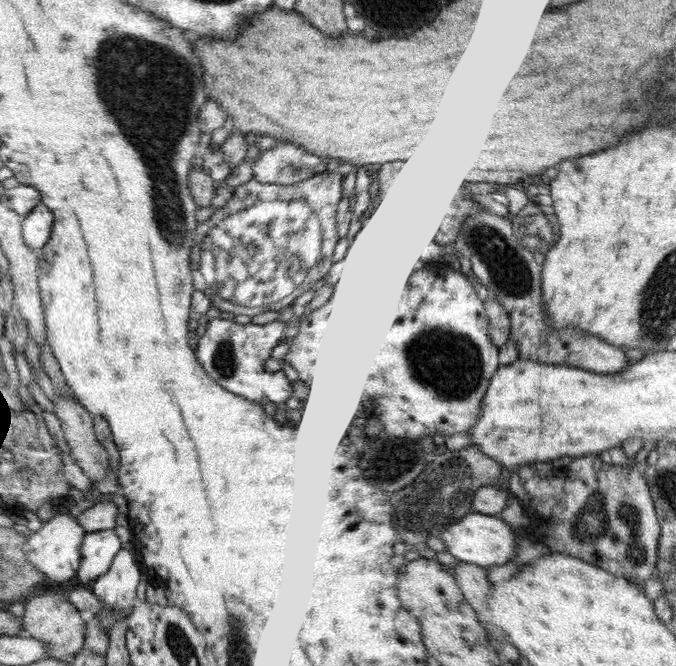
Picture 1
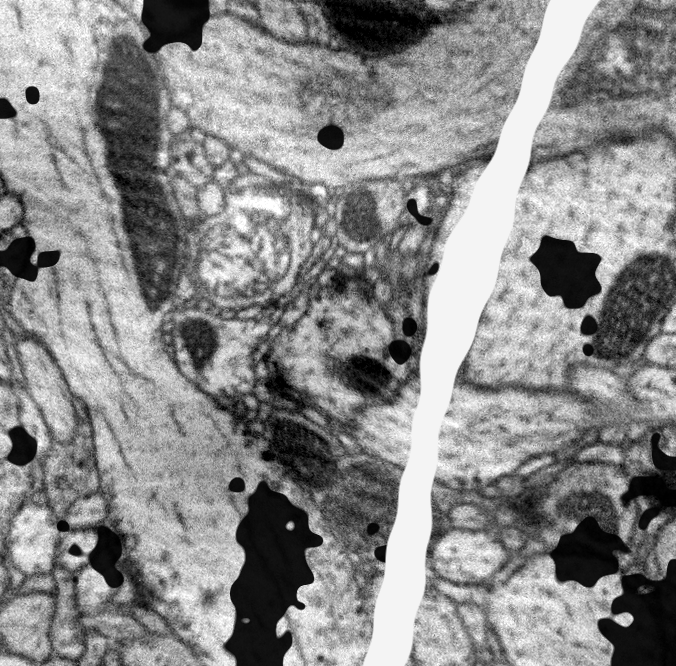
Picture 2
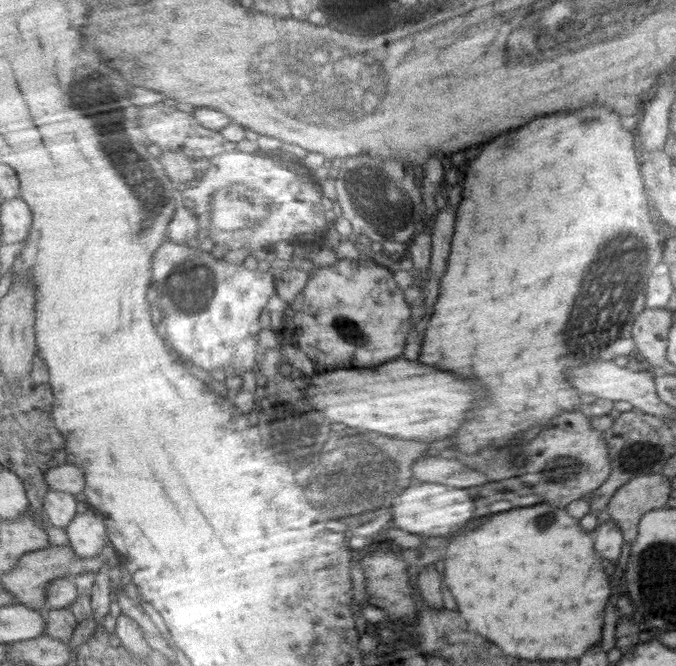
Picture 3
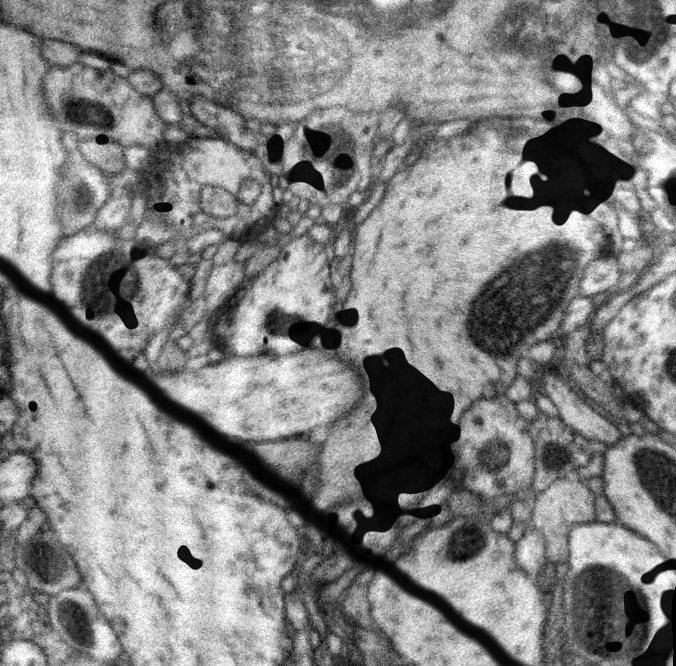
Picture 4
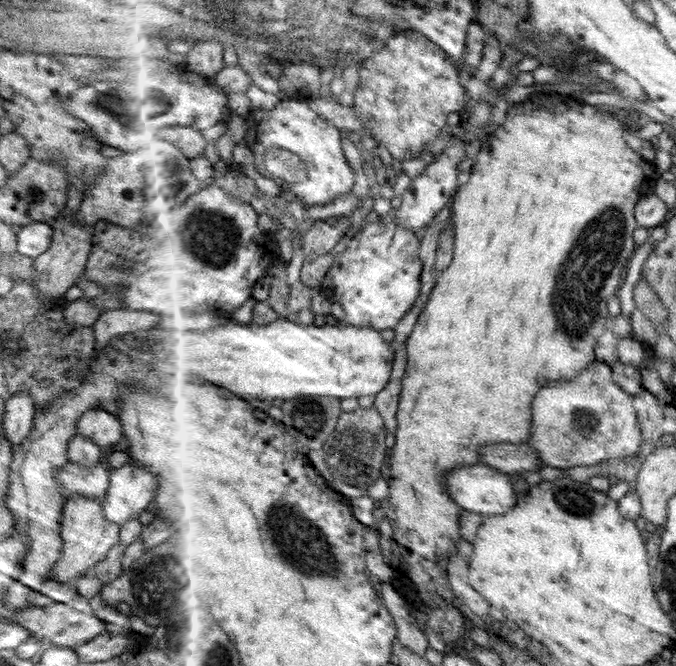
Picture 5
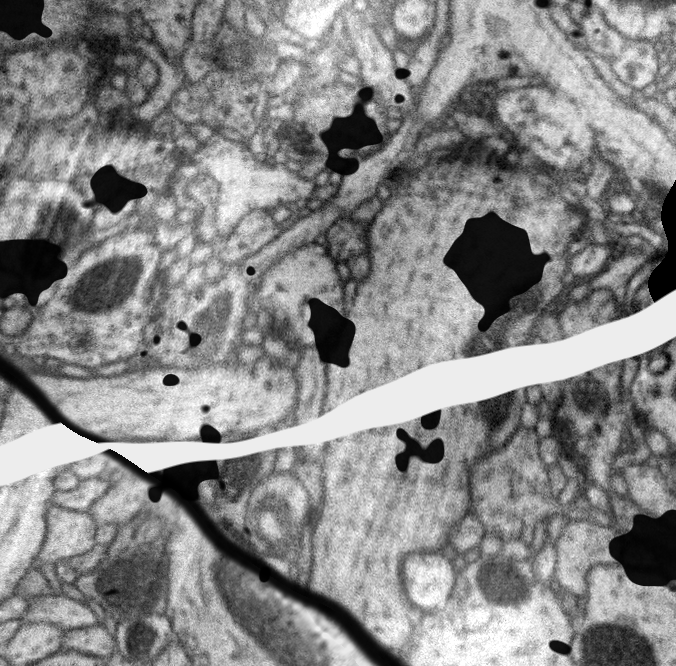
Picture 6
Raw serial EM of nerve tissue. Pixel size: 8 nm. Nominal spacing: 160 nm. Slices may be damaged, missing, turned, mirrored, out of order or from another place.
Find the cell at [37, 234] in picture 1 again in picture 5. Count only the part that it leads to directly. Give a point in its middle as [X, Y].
[35, 239]

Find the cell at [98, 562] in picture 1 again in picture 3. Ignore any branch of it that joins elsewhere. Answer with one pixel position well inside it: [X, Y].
[61, 506]

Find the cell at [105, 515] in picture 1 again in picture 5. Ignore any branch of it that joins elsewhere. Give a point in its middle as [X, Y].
[99, 426]

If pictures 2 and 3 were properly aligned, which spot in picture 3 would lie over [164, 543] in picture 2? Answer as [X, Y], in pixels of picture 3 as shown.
[134, 517]

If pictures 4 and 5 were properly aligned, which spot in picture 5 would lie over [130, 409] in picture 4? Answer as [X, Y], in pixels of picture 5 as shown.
[220, 413]

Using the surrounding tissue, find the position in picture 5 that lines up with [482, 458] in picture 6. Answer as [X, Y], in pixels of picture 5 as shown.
[561, 395]

